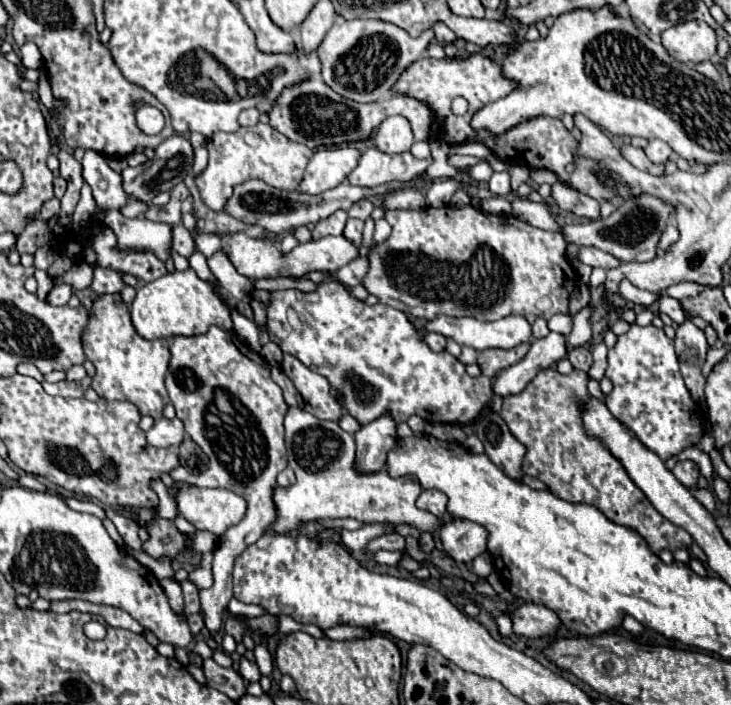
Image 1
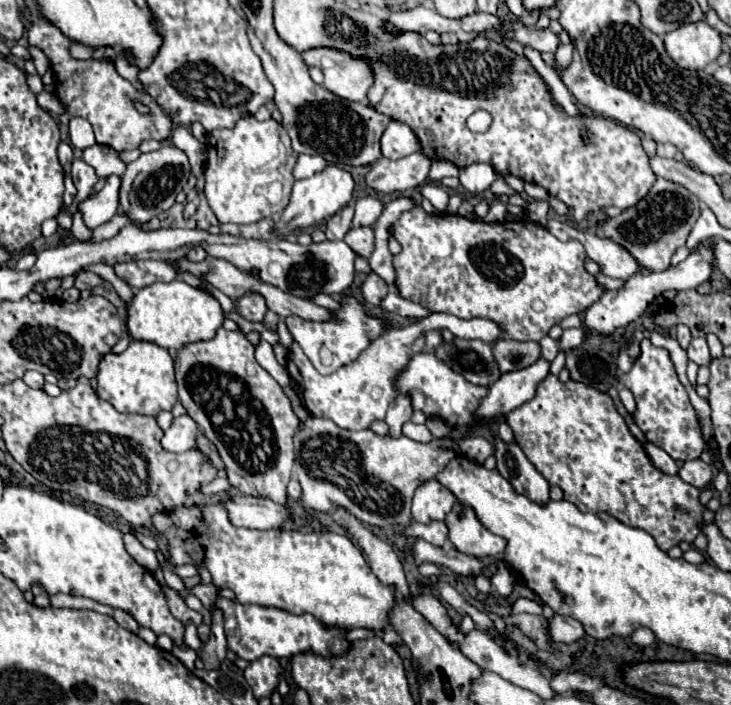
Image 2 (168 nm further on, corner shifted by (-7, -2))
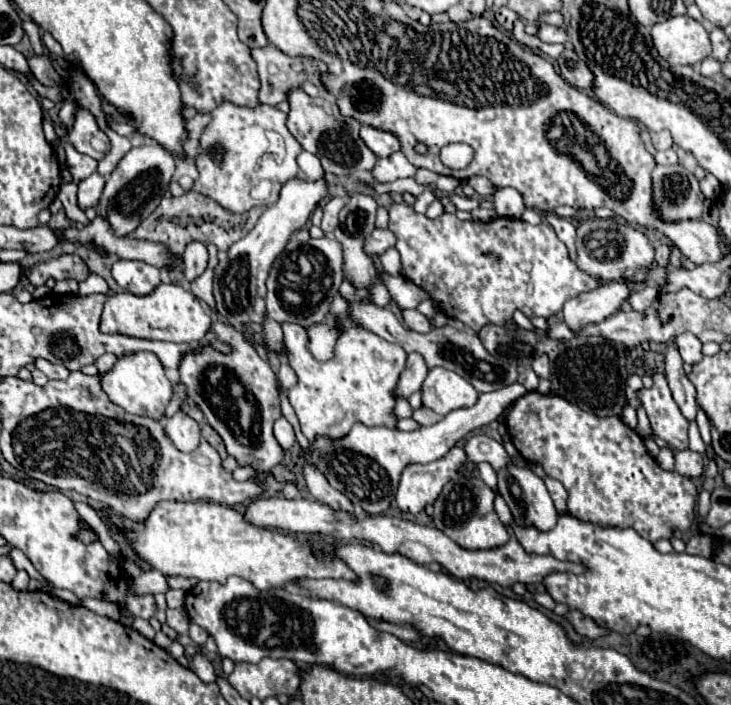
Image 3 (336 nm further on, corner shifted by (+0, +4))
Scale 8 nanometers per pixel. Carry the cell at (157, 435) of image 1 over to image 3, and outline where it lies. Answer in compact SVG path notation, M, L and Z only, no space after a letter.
M183 411L175 413L165 421L165 433L175 443L175 447L183 453L191 453L193 449L197 449L201 441L201 427L197 425L195 419L191 419Z

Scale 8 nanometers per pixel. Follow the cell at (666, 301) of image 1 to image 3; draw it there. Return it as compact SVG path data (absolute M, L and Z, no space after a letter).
M675 345L667 347L667 355L665 355L665 377L667 377L669 389L673 393L675 403L679 405L683 417L687 421L695 421L695 417L697 417L695 387L693 387L693 383L687 379L685 371L683 371L683 361L681 361L679 351L677 351Z

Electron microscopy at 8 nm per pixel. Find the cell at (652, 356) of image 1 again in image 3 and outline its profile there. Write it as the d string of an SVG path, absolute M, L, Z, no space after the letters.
M653 375L653 387L641 389L639 399L647 411L647 417L651 421L651 427L657 437L661 437L669 447L681 451L687 449L687 427L689 421L681 415L677 403L673 401L673 395L669 391L669 385L663 375Z

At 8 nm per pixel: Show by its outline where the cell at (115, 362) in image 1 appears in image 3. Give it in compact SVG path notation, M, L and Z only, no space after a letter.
M133 353L121 357L115 367L101 377L101 387L109 395L109 399L123 407L127 413L143 415L151 419L161 419L165 413L165 407L169 405L169 399L173 395L173 385L165 377L165 371L161 367L161 361L153 353Z

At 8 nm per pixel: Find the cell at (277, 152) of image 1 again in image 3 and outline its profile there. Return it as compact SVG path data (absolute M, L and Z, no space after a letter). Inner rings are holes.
M221 103L211 111L211 117L211 123L201 135L201 153L197 155L199 179L195 181L193 191L209 195L231 213L245 213L257 205L273 205L283 183L305 179L305 173L295 161L301 153L301 145L285 125L287 113L269 105L247 109L233 103ZM213 147L221 147L225 151L221 165L213 163L209 157Z

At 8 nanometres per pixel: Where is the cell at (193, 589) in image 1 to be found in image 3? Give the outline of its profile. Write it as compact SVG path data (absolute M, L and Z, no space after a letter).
M167 609L167 625L173 627L179 635L187 635L189 621L185 615L185 609Z

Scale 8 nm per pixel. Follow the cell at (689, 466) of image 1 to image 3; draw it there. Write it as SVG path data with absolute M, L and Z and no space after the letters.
M691 449L675 453L675 471L685 477L699 477L703 473L703 457Z

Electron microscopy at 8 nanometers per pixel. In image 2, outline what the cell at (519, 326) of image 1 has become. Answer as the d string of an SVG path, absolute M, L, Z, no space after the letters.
M432 313L424 319L418 319L410 327L404 329L390 329L386 335L378 337L376 341L370 343L368 349L360 353L360 357L338 369L338 373L332 373L330 377L322 377L314 365L308 361L304 351L300 349L298 343L292 343L290 347L290 363L296 365L296 375L294 381L298 381L298 391L302 395L304 391L304 405L310 415L314 417L328 417L332 419L338 427L350 429L350 431L360 431L368 427L376 419L384 419L388 405L392 399L396 399L396 389L394 389L394 377L406 367L406 361L420 353L424 347L424 337L428 331L442 331L448 329L454 337L460 339L480 339L484 343L496 343L500 337L504 337L504 329L498 323L492 323L490 319L456 319L454 315L448 313Z

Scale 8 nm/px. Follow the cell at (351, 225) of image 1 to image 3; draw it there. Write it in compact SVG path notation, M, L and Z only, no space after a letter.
M375 229L369 239L365 241L365 251L371 255L371 257L379 257L383 255L387 249L391 249L395 245L397 237L389 231L389 229Z

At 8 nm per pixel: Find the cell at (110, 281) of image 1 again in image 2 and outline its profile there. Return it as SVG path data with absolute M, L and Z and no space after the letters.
M82 271L76 277L76 287L78 289L92 289L92 287L100 287L100 285L104 285L104 279L100 275L96 275L96 273Z

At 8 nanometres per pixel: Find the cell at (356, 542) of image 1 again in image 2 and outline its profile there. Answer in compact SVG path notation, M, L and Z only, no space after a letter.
M412 521L406 529L404 529L404 535L412 535L412 537L418 537L418 539L424 539L436 547L442 547L446 543L446 537L448 537L448 527L444 521L432 521L432 523L416 523Z

